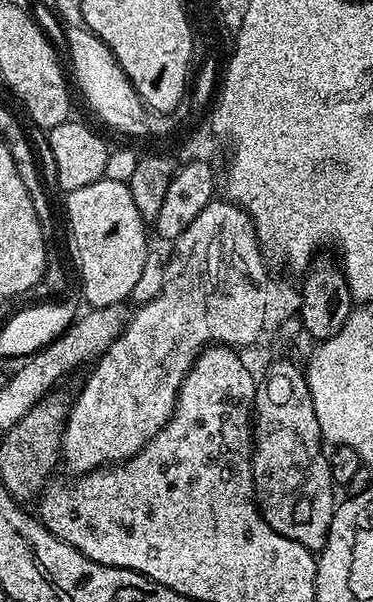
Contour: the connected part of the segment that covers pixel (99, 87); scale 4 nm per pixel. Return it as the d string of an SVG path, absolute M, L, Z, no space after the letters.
M87 28L79 29L72 30L68 34L68 54L72 57L72 70L76 73L76 82L80 85L80 90L84 93L89 108L112 130L121 130L124 134L146 133L148 128L150 130L150 122L148 126L150 111L138 96L138 92L132 86L132 81L126 76L126 72L118 64L114 52L110 52L108 45L98 35L92 33L91 30Z

